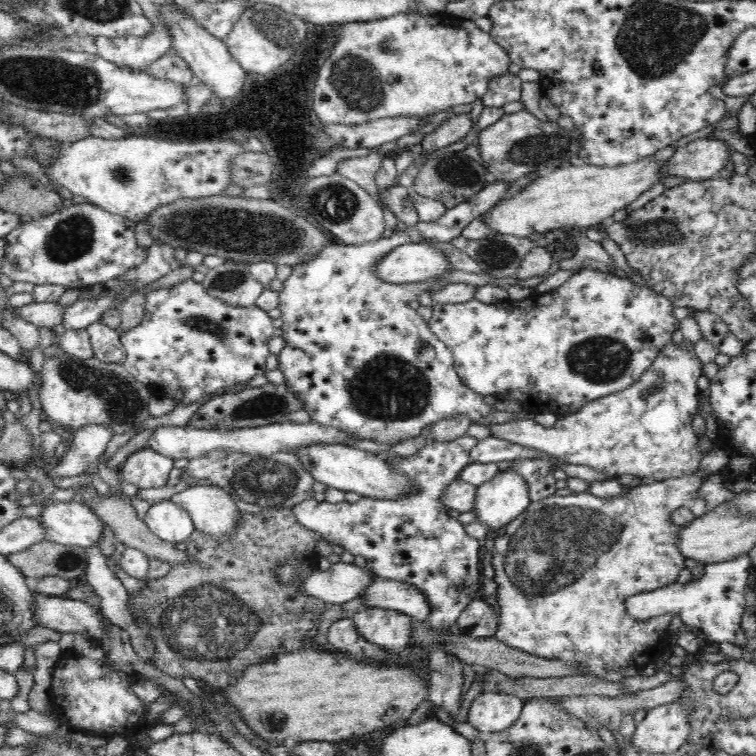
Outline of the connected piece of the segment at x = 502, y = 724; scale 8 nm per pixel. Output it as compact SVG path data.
M482 692L472 700L468 720L483 735L500 732L518 720L523 704L516 695Z

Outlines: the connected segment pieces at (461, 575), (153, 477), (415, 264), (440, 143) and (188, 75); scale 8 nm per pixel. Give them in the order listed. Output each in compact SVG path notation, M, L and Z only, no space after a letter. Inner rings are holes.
M460 436L448 442L432 442L425 445L412 456L385 458L391 470L401 472L407 476L412 485L412 493L402 500L379 500L378 498L362 497L354 504L347 501L330 504L330 502L318 502L318 500L306 500L295 504L291 508L296 521L311 532L324 537L331 545L339 545L346 552L355 556L363 556L367 561L367 567L374 572L376 577L407 582L421 590L429 602L430 618L426 621L433 630L443 634L451 634L450 628L456 626L458 616L474 600L478 598L475 592L480 592L483 585L482 574L478 570L479 540L468 536L463 526L455 518L447 514L447 507L442 505L442 496L446 492L446 486L459 478L460 472L470 463L470 452L478 444L479 440L468 436Z
M143 448L130 454L118 472L122 483L138 488L159 488L167 485L174 461L155 450Z
M422 242L401 244L390 250L377 262L375 273L390 284L404 285L430 282L452 270L439 248Z
M470 113L452 115L441 122L432 133L425 135L424 152L434 152L459 142L472 128Z
M172 47L166 54L162 54L162 58L158 58L156 62L150 63L150 68L144 68L140 72L156 79L177 83L182 87L188 87L195 82L189 64Z

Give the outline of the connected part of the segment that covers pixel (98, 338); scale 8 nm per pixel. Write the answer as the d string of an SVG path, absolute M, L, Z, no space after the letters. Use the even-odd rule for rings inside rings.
M99 320L85 329L88 331L93 348L93 356L96 360L101 360L105 363L123 364L125 348L120 340L120 335L116 333L116 329L102 324Z

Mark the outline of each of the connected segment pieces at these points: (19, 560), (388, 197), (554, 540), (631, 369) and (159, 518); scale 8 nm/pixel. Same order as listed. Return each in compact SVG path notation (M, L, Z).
M49 540L37 543L6 557L22 575L34 579L57 576L73 582L84 576L88 564L80 546L63 546Z
M401 185L387 189L379 189L379 198L382 204L384 204L400 222L403 222L407 227L409 226L409 228L412 228L412 226L415 226L420 221L415 206L409 199L411 190L412 189L402 187Z
M698 470L690 476L662 482L644 481L618 498L599 498L586 492L532 502L494 540L493 580L498 585L496 606L500 615L494 637L523 653L575 664L580 675L597 676L608 682L622 680L624 668L641 669L655 662L671 640L668 628L673 613L635 620L629 616L625 602L631 596L678 580L686 559L677 543L682 527L670 521L670 514L696 500L699 488L711 474L714 473Z
M580 269L566 282L552 292L545 294L533 293L524 300L502 300L500 303L486 304L478 300L470 300L462 303L436 303L433 304L432 316L427 320L430 330L452 351L454 368L459 380L470 390L482 396L494 396L499 400L519 400L521 407L532 414L551 412L557 418L568 416L572 412L580 410L586 402L596 400L614 394L628 388L642 376L646 369L650 368L653 360L668 343L672 342L672 333L679 327L679 322L674 317L673 302L658 294L648 287L636 286L627 277L618 277L614 273L605 273L594 269Z
M170 500L151 506L143 520L158 539L174 544L185 542L195 532L190 514Z

